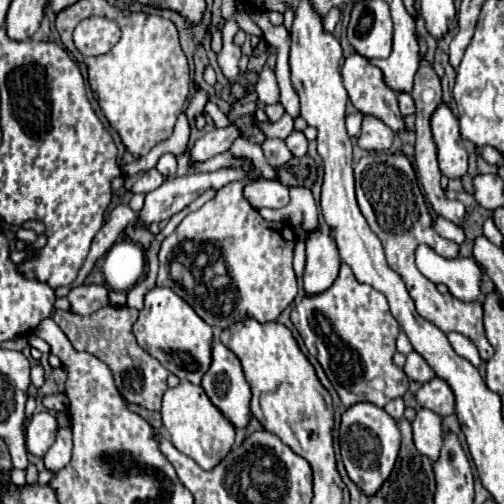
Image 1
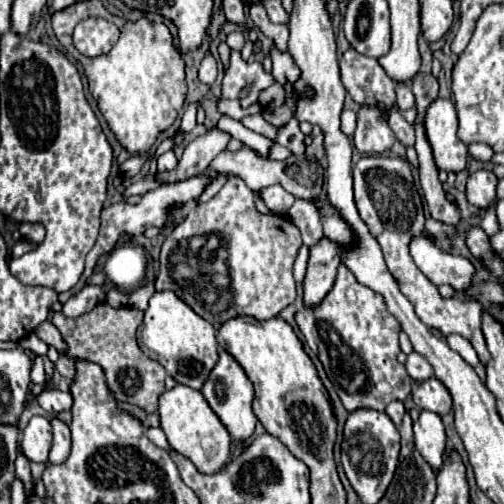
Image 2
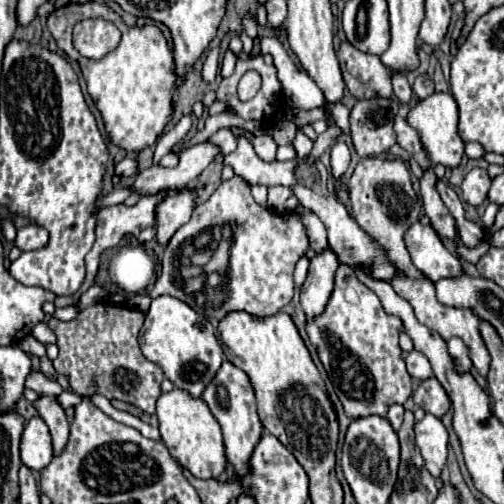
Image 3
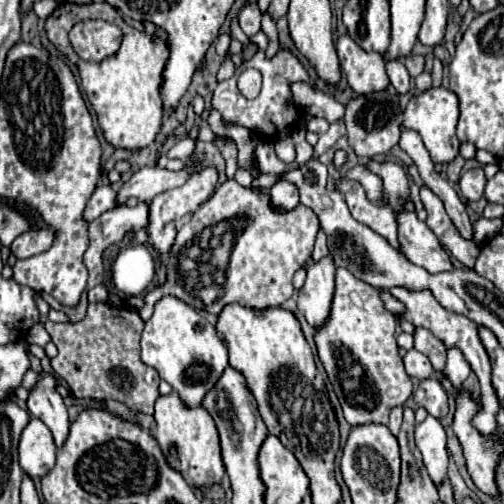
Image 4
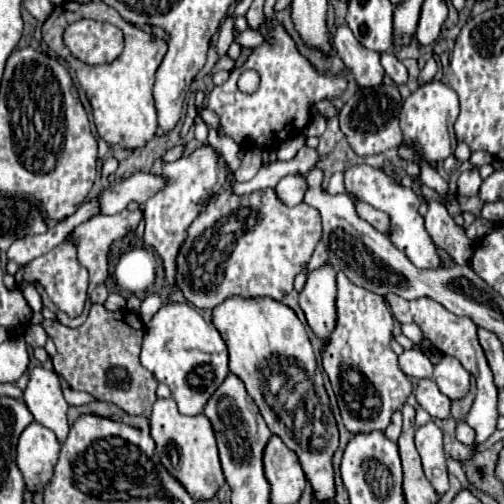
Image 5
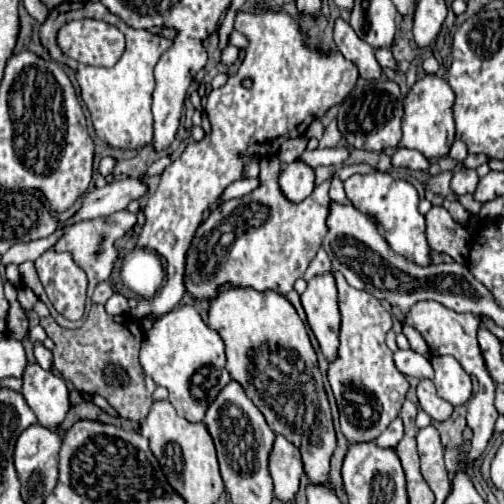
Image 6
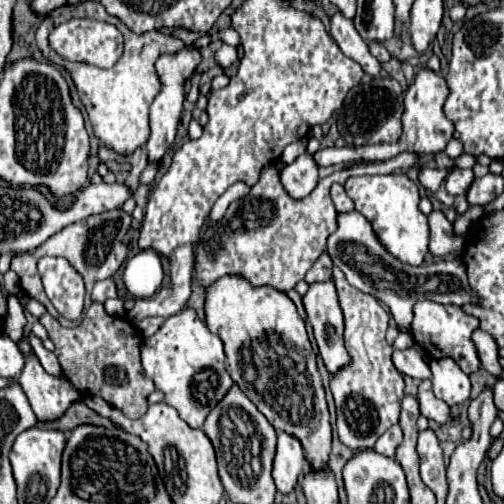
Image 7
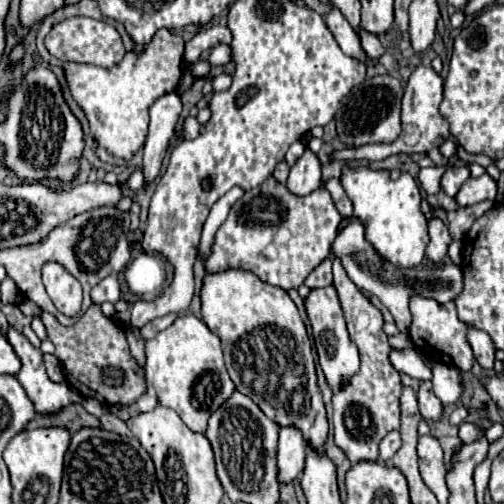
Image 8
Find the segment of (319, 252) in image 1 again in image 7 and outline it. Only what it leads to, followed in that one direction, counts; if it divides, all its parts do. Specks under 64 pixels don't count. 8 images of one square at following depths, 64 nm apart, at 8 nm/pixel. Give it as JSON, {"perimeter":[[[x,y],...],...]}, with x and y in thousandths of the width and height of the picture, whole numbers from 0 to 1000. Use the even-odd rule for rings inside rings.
{"perimeter":[[[659,556],[615,563],[611,579],[599,587],[611,639],[619,643],[623,671],[643,710],[651,738],[667,738],[675,722],[690,718],[690,702],[683,698],[683,639],[679,615],[671,607],[671,587]]]}

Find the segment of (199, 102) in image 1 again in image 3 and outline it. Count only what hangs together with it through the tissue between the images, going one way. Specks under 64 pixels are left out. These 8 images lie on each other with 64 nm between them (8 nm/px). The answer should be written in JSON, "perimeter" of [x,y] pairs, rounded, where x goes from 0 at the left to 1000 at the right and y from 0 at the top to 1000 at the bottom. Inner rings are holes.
{"perimeter":[[[369,226],[369,230],[361,230],[361,238],[357,238],[337,262],[329,262],[329,266],[317,274],[317,282],[310,286],[306,325],[313,325],[313,317],[317,317],[325,306],[333,306],[333,302],[341,298],[341,290],[353,286],[353,282],[377,262],[377,254],[381,254],[381,230]]]}

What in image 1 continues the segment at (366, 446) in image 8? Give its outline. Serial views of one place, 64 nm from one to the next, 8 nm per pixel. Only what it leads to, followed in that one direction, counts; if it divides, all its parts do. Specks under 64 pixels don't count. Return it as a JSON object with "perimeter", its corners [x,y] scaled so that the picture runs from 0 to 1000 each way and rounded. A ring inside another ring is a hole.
{"perimeter":[[[679,524],[675,544],[651,575],[603,587],[579,611],[575,635],[611,698],[639,722],[687,810],[706,798],[738,798],[762,810],[770,794],[802,786],[810,774],[810,750],[778,722],[794,647],[774,623],[766,587],[730,563],[714,563],[690,524]],[[742,758],[754,758],[758,770],[746,770]]]}

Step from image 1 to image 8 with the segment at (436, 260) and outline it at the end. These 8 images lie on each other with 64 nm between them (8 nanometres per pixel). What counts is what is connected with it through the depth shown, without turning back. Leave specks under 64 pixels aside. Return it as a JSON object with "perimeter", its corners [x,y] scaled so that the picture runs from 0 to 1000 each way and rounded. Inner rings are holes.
{"perimeter":[[[710,333],[683,337],[675,361],[702,405],[702,429],[722,440],[726,468],[738,488],[778,524],[790,524],[798,532],[833,528],[853,468],[845,429],[833,421],[837,393],[825,357],[806,341],[798,341],[790,357],[778,357],[770,337]]]}

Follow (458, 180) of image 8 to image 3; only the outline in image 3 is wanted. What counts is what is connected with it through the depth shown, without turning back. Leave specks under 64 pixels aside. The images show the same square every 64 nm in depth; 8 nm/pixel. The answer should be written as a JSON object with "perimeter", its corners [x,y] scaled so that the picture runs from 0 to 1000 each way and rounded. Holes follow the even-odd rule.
{"perimeter":[[[940,333],[925,345],[917,361],[917,393],[937,409],[952,409],[960,397],[968,397],[972,369],[976,353],[968,349],[968,341],[956,333]]]}

